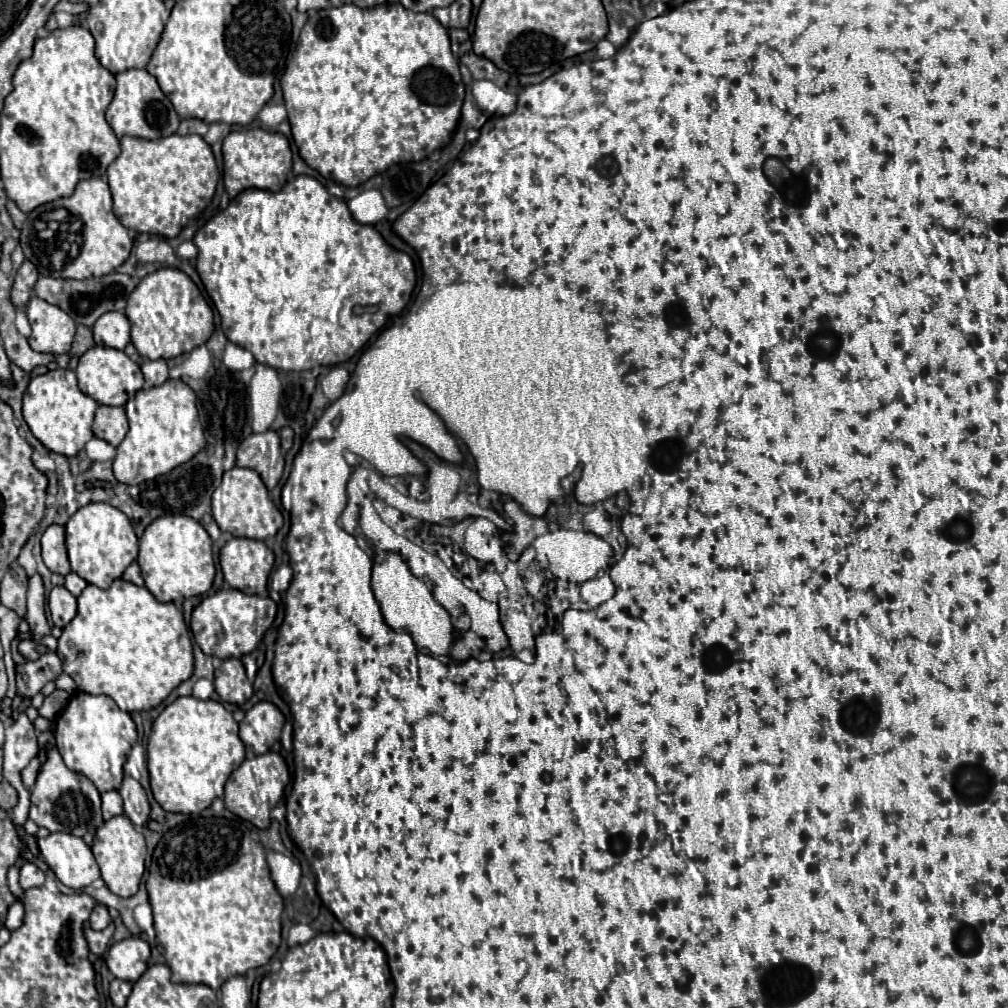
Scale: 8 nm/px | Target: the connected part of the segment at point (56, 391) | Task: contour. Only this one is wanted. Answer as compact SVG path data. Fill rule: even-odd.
M54 369L30 379L30 385L24 393L22 411L30 431L48 451L74 457L80 449L84 449L86 441L94 437L92 421L96 407L98 403L78 389L76 375L72 369Z

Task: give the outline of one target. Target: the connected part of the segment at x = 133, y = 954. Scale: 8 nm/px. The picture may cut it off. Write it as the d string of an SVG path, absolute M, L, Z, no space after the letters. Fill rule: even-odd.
M128 937L108 949L106 965L118 979L134 983L148 969L148 957L148 943L140 937Z

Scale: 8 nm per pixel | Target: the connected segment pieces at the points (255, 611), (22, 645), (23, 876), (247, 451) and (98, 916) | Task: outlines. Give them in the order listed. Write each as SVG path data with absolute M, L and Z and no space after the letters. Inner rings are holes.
M220 589L214 595L204 597L192 611L190 629L206 655L216 655L220 659L242 657L256 649L262 641L266 629L276 617L276 603L270 597L248 595L238 589Z
M22 639L22 641L18 643L18 651L20 651L20 655L22 655L26 661L34 661L34 659L40 657L40 655L36 653L36 643L30 641L30 639Z
M24 863L20 869L20 887L22 889L30 889L30 887L40 887L44 885L44 873L42 869L38 869L34 863Z
M278 431L248 435L238 447L238 467L254 469L268 489L274 489L284 471L284 455L280 453Z
M96 903L94 907L94 913L90 915L90 927L96 929L96 931L102 931L106 929L110 923L110 915L108 915L108 907L102 905L102 903Z

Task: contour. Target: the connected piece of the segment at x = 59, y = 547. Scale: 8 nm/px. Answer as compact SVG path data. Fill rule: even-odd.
M50 525L44 531L44 535L42 535L42 559L52 573L60 573L60 575L70 573L62 525Z

